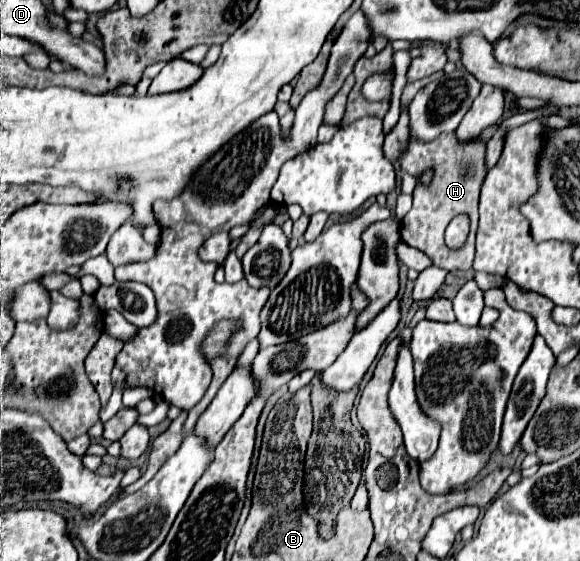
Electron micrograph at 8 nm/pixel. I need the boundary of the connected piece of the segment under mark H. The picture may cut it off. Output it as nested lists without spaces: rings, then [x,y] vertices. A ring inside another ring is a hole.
[[[441,134],[439,138],[431,142],[419,142],[417,138],[409,138],[409,144],[405,152],[401,154],[401,170],[419,178],[423,170],[431,170],[433,178],[429,184],[417,184],[413,190],[413,208],[405,214],[401,220],[401,242],[421,250],[427,254],[435,266],[445,268],[445,270],[469,270],[473,264],[475,256],[475,230],[477,230],[477,206],[479,206],[479,190],[481,184],[487,176],[487,166],[485,166],[485,142],[479,142],[479,138],[471,138],[469,142],[459,142],[457,134]],[[467,214],[469,216],[469,236],[467,242],[457,248],[449,250],[445,246],[443,234],[447,224],[459,216]]]

